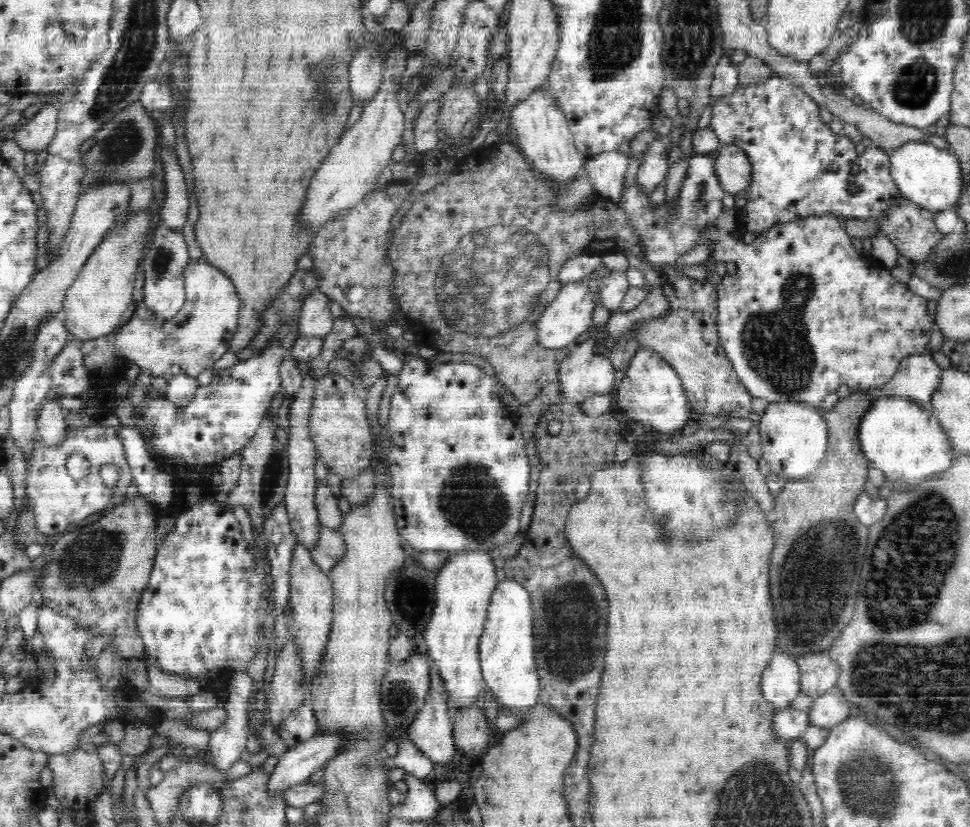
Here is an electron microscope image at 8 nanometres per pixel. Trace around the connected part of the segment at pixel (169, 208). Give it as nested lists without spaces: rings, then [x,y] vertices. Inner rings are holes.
[[[163,147],[160,158],[162,167],[165,168],[165,200],[161,206],[160,218],[163,218],[163,222],[166,222],[171,230],[182,230],[186,226],[186,214],[189,213],[190,206],[182,169],[174,150]]]

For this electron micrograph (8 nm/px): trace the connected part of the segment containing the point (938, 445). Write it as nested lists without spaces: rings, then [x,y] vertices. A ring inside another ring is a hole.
[[[881,396],[875,400],[861,420],[859,443],[863,455],[884,472],[888,481],[916,484],[929,480],[928,476],[948,470],[954,459],[949,436],[932,411],[902,397]]]

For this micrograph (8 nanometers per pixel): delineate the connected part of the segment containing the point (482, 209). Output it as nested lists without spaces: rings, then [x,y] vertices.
[[[492,144],[491,146],[485,146],[484,147],[488,152],[492,150],[492,164],[498,164],[500,166],[500,176],[496,176],[494,174],[494,168],[492,168],[492,174],[484,174],[484,168],[482,168],[482,160],[478,160],[478,158],[475,158],[476,164],[474,164],[474,161],[472,161],[472,156],[469,158],[470,168],[468,170],[464,170],[464,168],[458,168],[450,178],[446,178],[442,183],[439,185],[436,185],[434,188],[430,189],[427,193],[424,193],[419,201],[416,201],[415,204],[412,204],[412,208],[404,214],[404,218],[400,220],[400,226],[394,230],[394,234],[392,235],[391,241],[391,247],[389,248],[389,257],[392,258],[392,268],[395,271],[395,293],[396,293],[396,300],[397,304],[399,304],[399,310],[400,314],[403,315],[403,318],[407,321],[407,326],[409,327],[409,330],[414,334],[415,336],[415,343],[419,346],[424,347],[432,347],[433,349],[436,349],[438,352],[453,352],[454,354],[462,353],[462,354],[470,354],[477,357],[485,358],[492,367],[494,367],[495,373],[496,373],[496,379],[499,382],[499,385],[502,386],[502,389],[509,390],[513,396],[515,397],[515,400],[518,400],[520,405],[524,405],[527,402],[530,402],[531,400],[534,400],[538,394],[544,390],[549,384],[554,384],[558,382],[558,378],[560,376],[560,364],[568,358],[568,354],[562,354],[560,350],[557,349],[544,349],[544,347],[540,346],[540,343],[537,339],[537,322],[540,320],[541,314],[546,310],[546,307],[554,298],[556,298],[556,294],[560,292],[560,281],[558,281],[558,272],[560,272],[560,269],[568,260],[572,260],[572,258],[576,258],[577,256],[580,256],[580,254],[590,254],[590,247],[593,245],[596,245],[594,242],[595,239],[597,239],[599,242],[602,242],[602,240],[614,240],[614,246],[610,246],[610,250],[612,252],[622,252],[622,248],[629,248],[630,246],[634,244],[638,244],[639,242],[639,234],[635,231],[635,227],[631,225],[631,219],[627,218],[626,210],[622,210],[617,203],[610,200],[608,197],[603,197],[600,194],[591,193],[590,195],[586,196],[584,199],[582,199],[577,206],[575,210],[570,210],[570,212],[563,212],[562,211],[555,211],[554,207],[552,207],[552,204],[554,204],[554,197],[556,194],[556,189],[554,189],[554,186],[552,186],[552,179],[548,179],[540,174],[538,174],[532,166],[532,161],[530,161],[524,154],[520,154],[520,150],[516,148],[516,146],[512,146],[512,144],[500,144],[495,145]]]

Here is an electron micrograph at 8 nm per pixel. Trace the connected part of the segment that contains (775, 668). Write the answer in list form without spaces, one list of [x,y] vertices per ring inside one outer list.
[[[776,652],[774,658],[770,659],[770,666],[764,670],[760,690],[776,711],[791,706],[791,702],[801,691],[796,658],[783,652]]]

